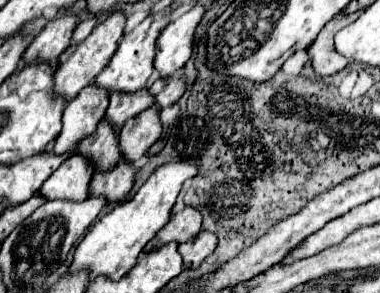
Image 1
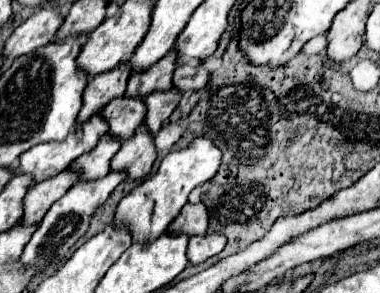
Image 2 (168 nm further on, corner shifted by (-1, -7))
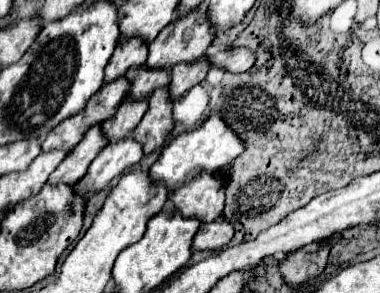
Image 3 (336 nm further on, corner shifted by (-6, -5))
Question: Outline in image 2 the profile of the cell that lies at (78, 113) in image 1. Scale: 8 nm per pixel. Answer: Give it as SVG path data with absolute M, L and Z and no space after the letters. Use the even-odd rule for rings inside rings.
M118 64L114 70L96 74L90 78L84 90L84 104L78 120L88 120L94 112L100 112L112 98L118 98L126 92L126 82L130 78L130 64Z

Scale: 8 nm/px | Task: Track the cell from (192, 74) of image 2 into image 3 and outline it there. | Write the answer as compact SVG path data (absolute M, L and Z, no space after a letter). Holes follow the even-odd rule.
M229 48L215 56L207 56L211 66L217 66L225 72L243 72L249 70L255 62L255 56L247 48Z

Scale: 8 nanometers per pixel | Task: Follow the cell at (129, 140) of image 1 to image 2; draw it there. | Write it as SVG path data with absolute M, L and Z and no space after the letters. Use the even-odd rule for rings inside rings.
M170 88L166 92L158 90L158 92L152 92L150 96L146 96L146 104L148 104L148 114L146 114L146 126L150 128L152 134L156 134L162 124L170 118L170 114L176 110L178 102L182 100L182 92L176 90L176 88Z

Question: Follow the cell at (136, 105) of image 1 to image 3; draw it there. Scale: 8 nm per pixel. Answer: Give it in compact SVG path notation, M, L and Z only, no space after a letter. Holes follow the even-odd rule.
M193 10L185 18L171 22L153 42L149 42L149 58L145 66L151 70L169 70L181 62L197 62L201 56L205 56L205 50L213 38L215 32L211 30L207 14L201 16L197 10Z

